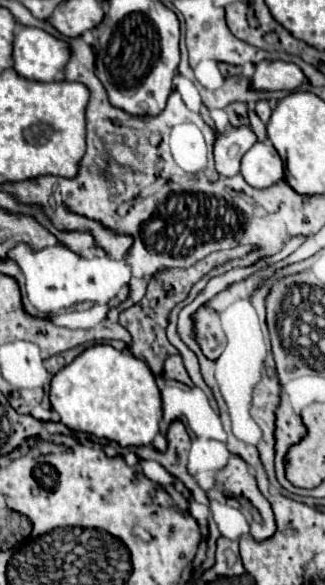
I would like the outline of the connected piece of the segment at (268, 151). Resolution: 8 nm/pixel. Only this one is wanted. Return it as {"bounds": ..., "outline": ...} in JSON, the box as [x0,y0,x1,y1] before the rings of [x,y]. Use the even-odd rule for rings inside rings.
{"bounds":[240,141,284,189],"outline":[[[256,141],[242,157],[240,175],[252,187],[264,189],[284,179],[284,163],[270,141]]]}

